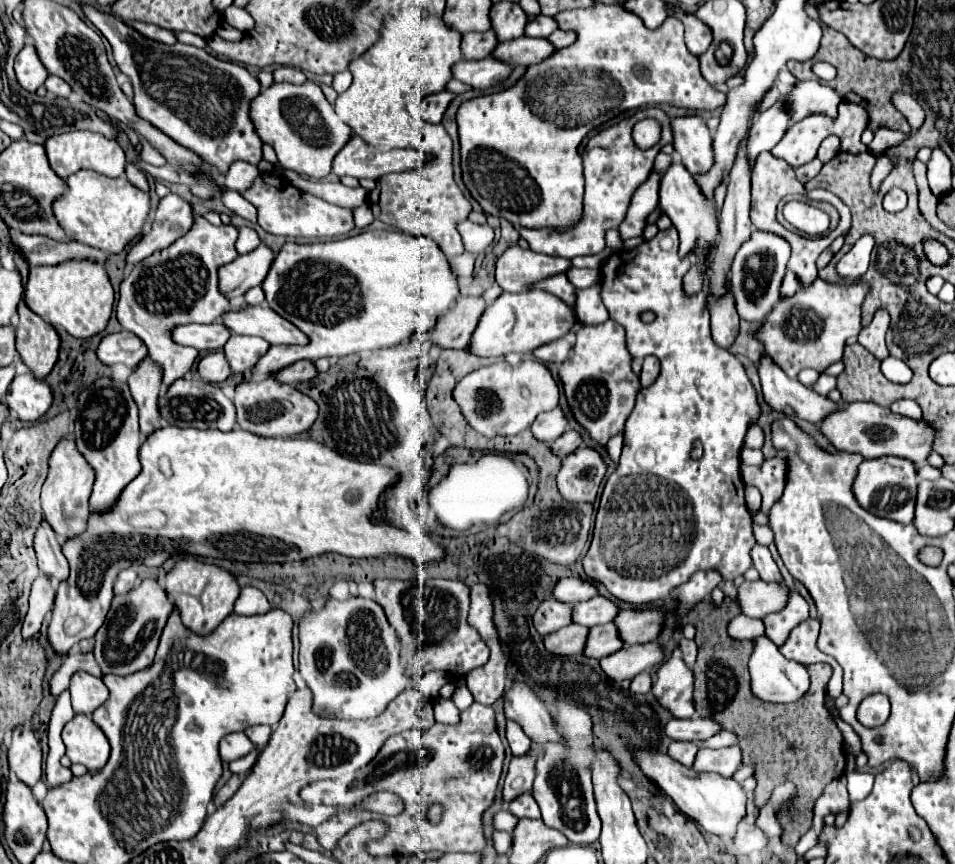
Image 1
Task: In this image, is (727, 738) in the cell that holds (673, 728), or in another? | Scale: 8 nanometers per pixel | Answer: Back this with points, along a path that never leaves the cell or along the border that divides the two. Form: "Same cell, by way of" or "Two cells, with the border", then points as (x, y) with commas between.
Two cells, with the border (700, 745), (702, 741), (705, 741), (706, 739), (713, 737), (716, 733), (722, 732), (723, 730)

